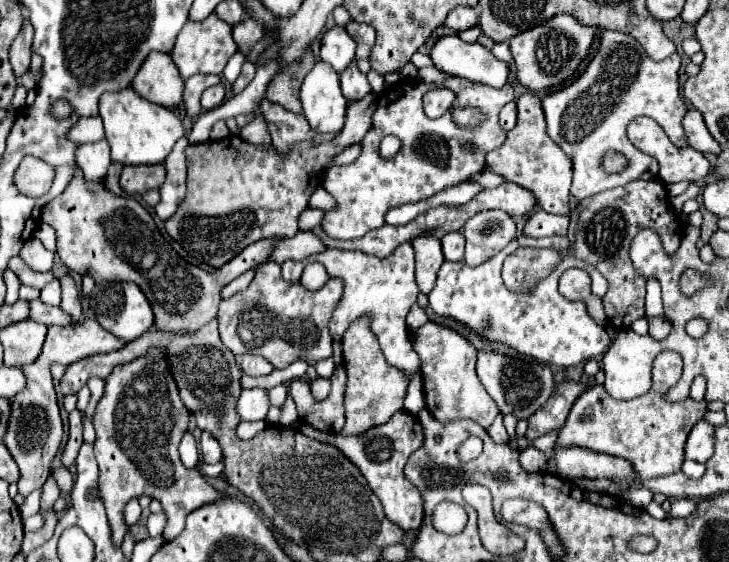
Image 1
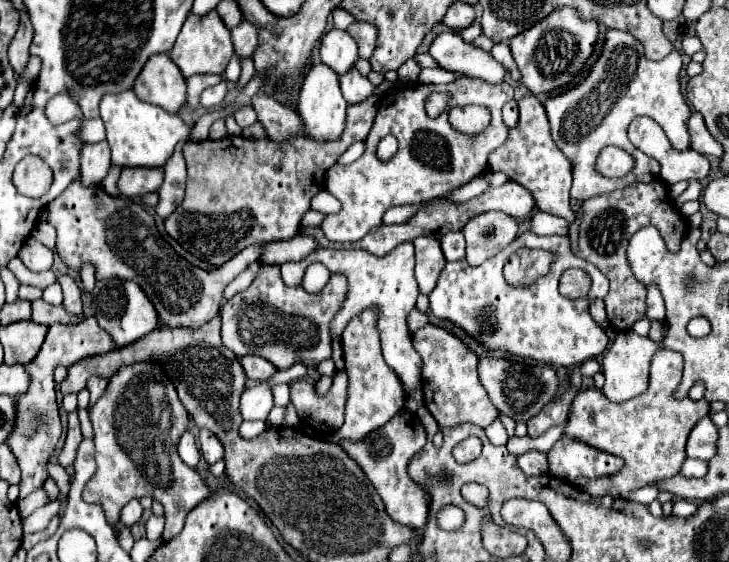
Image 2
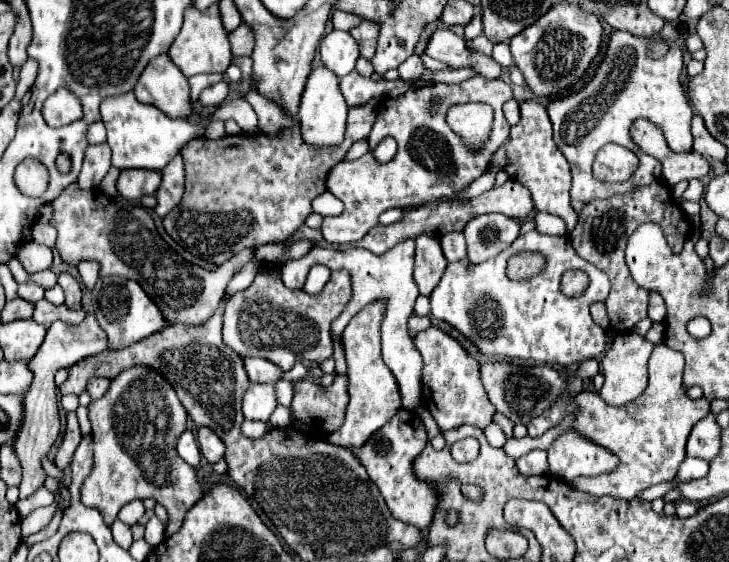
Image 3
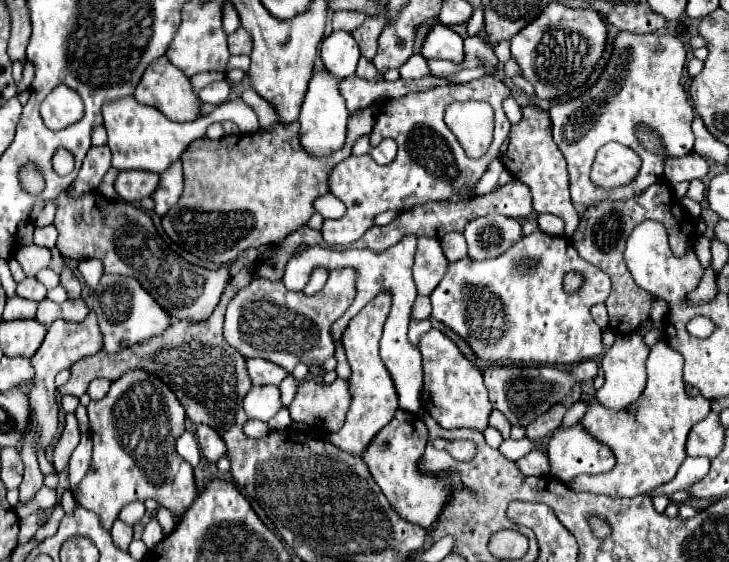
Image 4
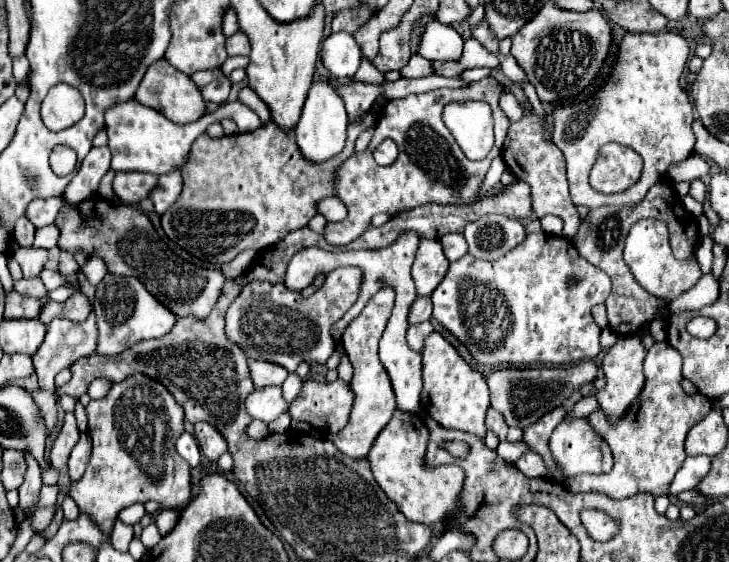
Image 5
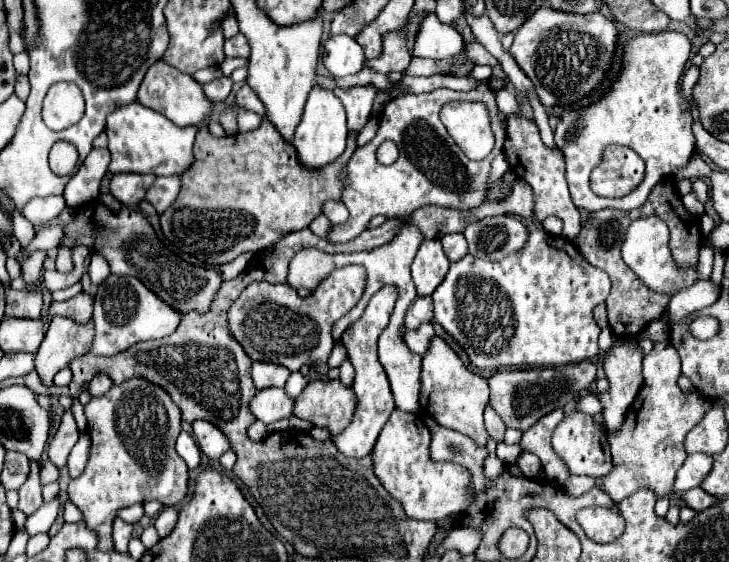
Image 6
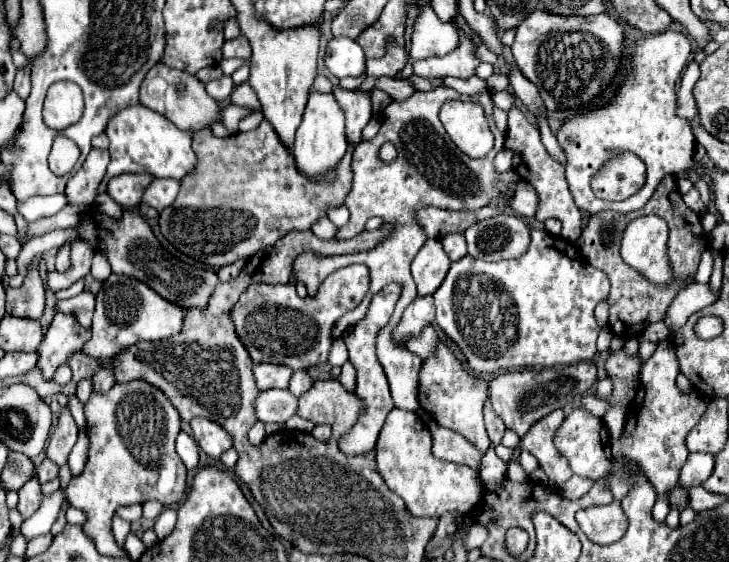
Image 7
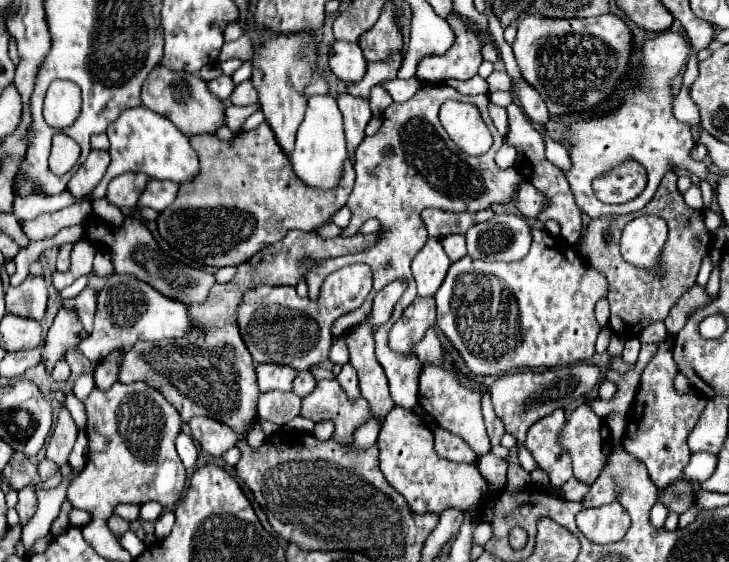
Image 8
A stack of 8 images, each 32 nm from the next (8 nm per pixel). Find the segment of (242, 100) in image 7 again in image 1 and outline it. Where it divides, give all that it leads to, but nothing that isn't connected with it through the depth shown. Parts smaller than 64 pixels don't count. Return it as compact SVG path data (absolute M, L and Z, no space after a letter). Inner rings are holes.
M268 98L260 100L260 114L268 122L268 132L272 136L272 144L286 154L290 146L294 146L300 140L312 140L312 130L308 128L308 122L304 116L298 116L280 104L270 102Z

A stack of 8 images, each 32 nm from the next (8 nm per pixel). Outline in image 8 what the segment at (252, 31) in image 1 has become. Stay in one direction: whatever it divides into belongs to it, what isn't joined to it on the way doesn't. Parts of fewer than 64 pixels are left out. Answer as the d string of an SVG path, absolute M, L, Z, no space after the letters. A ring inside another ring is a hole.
M242 34L238 40L234 42L226 42L220 50L220 58L218 62L224 62L224 60L230 60L230 58L240 58L240 60L252 60L254 56L254 44L252 40Z

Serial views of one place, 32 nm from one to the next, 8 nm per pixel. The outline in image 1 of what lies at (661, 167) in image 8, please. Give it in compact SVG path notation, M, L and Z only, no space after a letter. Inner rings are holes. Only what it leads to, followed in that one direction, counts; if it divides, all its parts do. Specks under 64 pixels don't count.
M606 30L602 32L602 44L594 60L588 64L586 72L570 86L548 94L542 100L542 108L548 122L550 138L564 150L572 160L574 180L570 194L576 200L592 198L604 190L624 186L632 180L656 180L658 164L656 158L640 152L626 136L628 124L636 116L654 118L678 148L686 148L686 134L682 128L682 118L688 112L686 102L680 96L678 84L680 56L672 54L660 62L654 62L646 56L642 44L630 34ZM606 150L620 150L630 160L630 166L622 174L608 176L600 166L600 160Z

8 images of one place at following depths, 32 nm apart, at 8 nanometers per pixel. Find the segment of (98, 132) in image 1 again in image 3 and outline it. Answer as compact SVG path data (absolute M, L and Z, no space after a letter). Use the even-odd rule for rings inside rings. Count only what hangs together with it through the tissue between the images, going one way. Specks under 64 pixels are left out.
M103 122L90 124L90 130L88 130L88 138L90 138L90 144L102 144L102 142L106 142L106 136L106 128Z

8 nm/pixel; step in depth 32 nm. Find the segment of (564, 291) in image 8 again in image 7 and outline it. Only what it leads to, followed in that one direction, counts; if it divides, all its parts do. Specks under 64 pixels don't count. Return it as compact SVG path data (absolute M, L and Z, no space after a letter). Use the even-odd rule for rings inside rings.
M532 230L528 252L520 260L484 262L464 256L452 262L442 286L434 292L436 322L446 336L456 342L476 374L500 374L518 368L552 368L568 366L582 360L592 360L596 354L598 324L594 306L608 298L608 278L598 268L590 266L574 244L562 236L552 236L546 230Z

